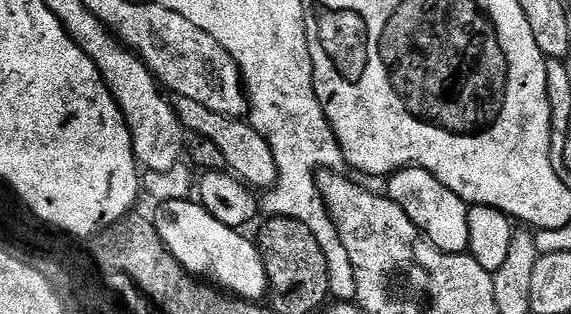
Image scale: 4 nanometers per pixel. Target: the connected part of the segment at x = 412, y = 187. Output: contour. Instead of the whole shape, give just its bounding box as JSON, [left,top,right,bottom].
[385,167,469,253]

